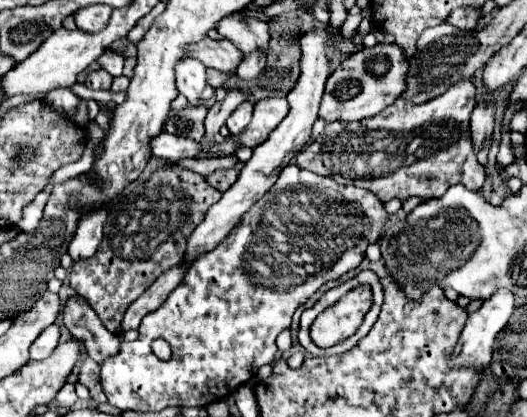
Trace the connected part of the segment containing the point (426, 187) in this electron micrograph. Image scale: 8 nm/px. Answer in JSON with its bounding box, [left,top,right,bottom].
[296,83,486,203]

